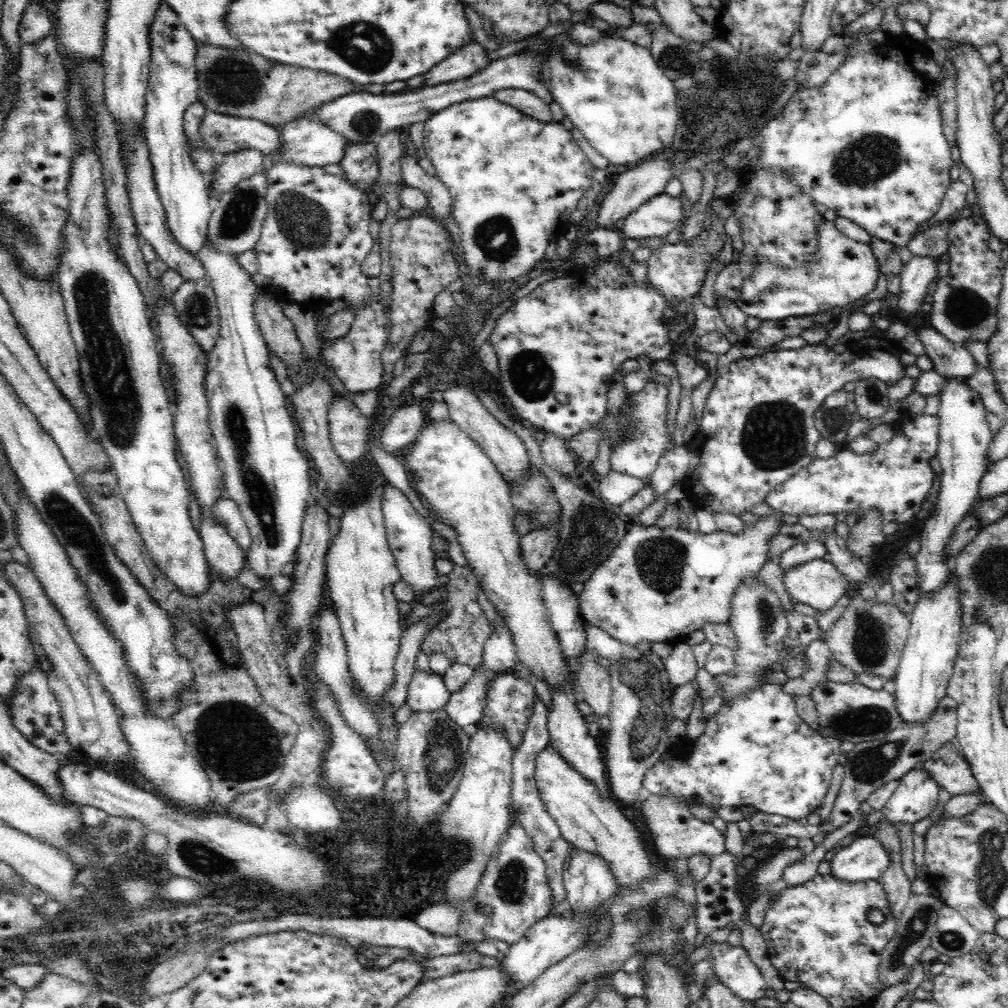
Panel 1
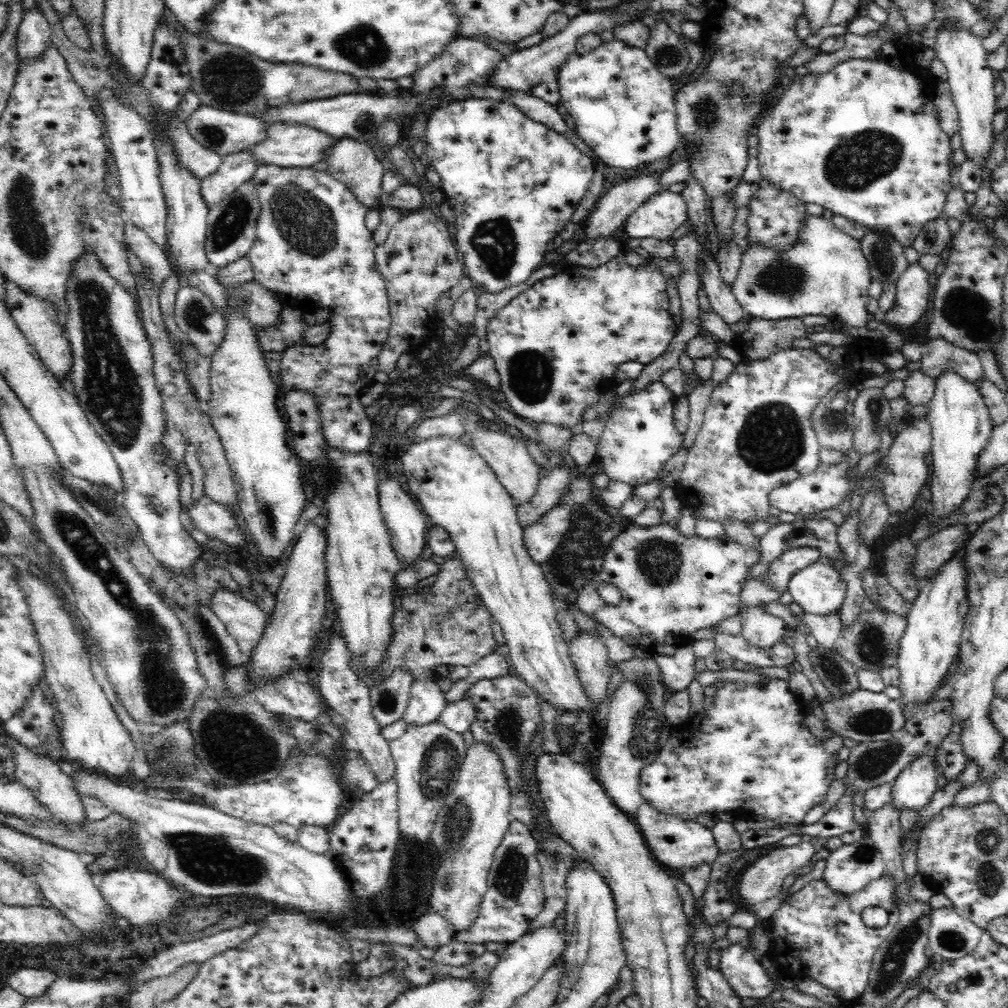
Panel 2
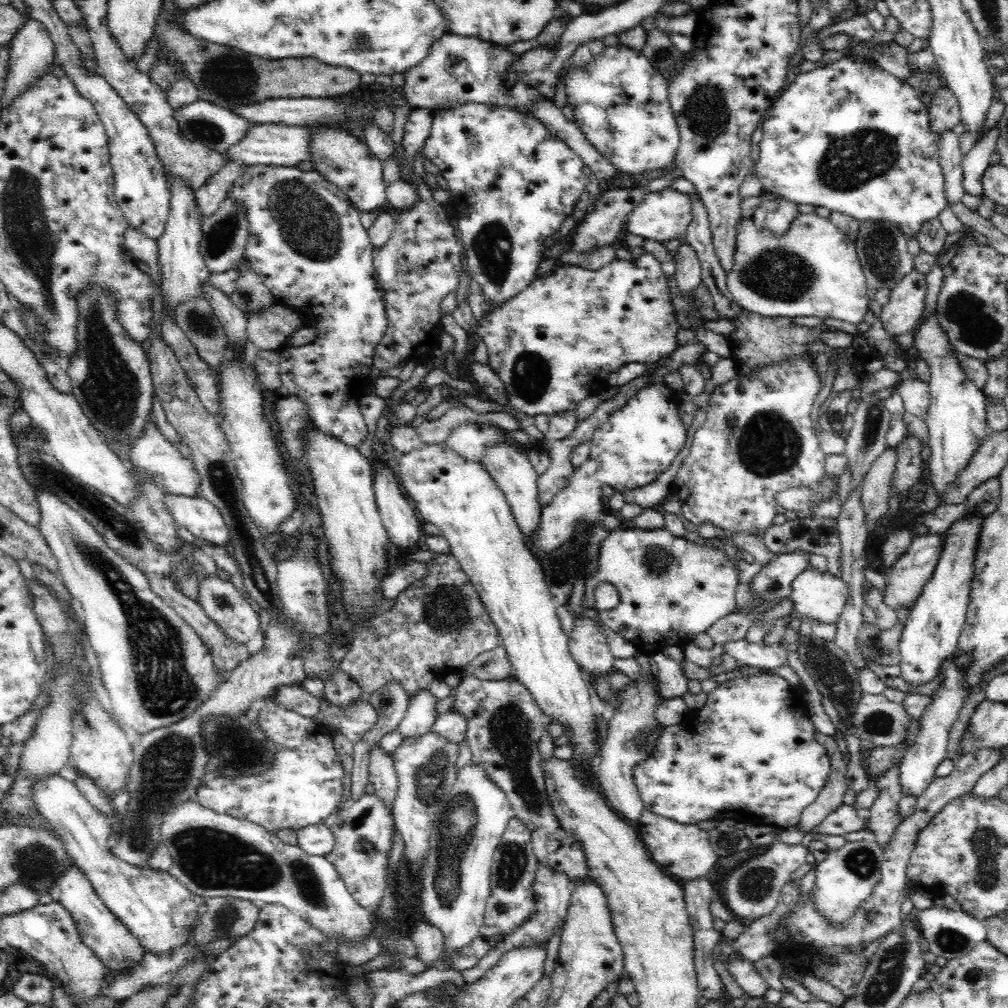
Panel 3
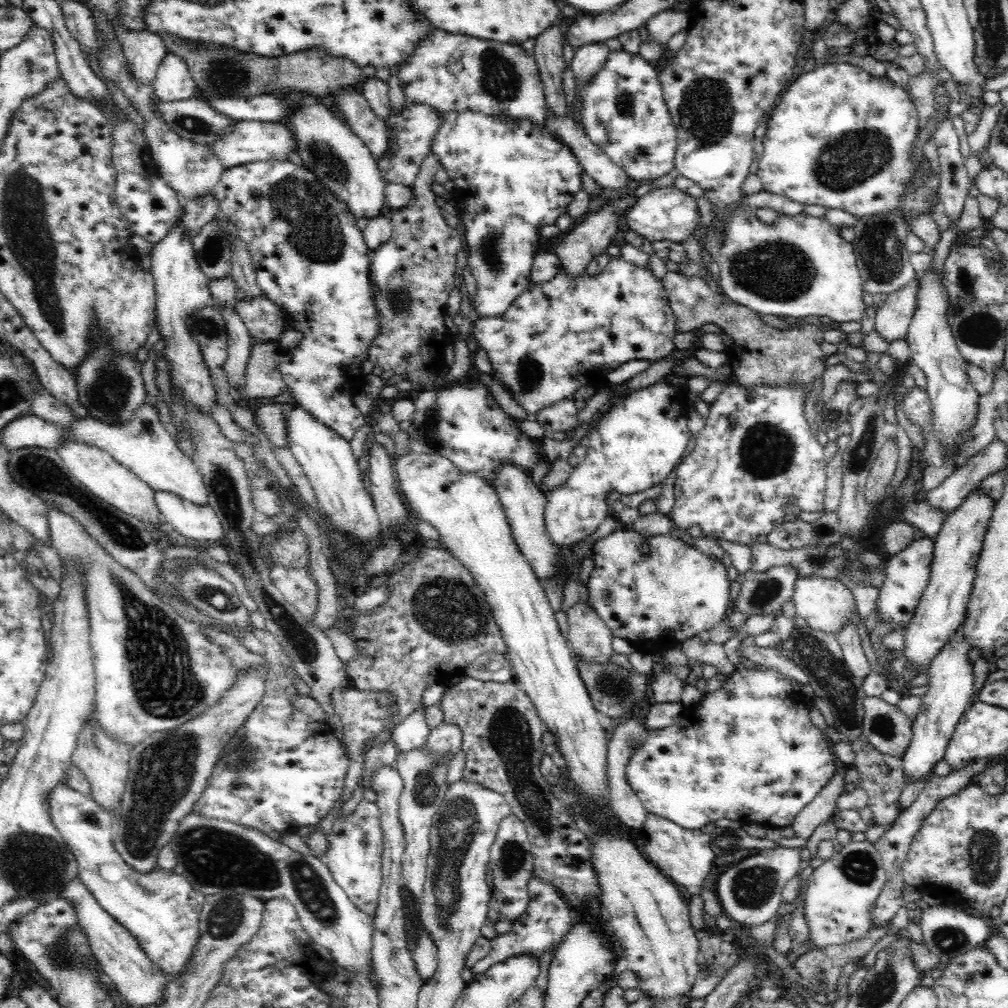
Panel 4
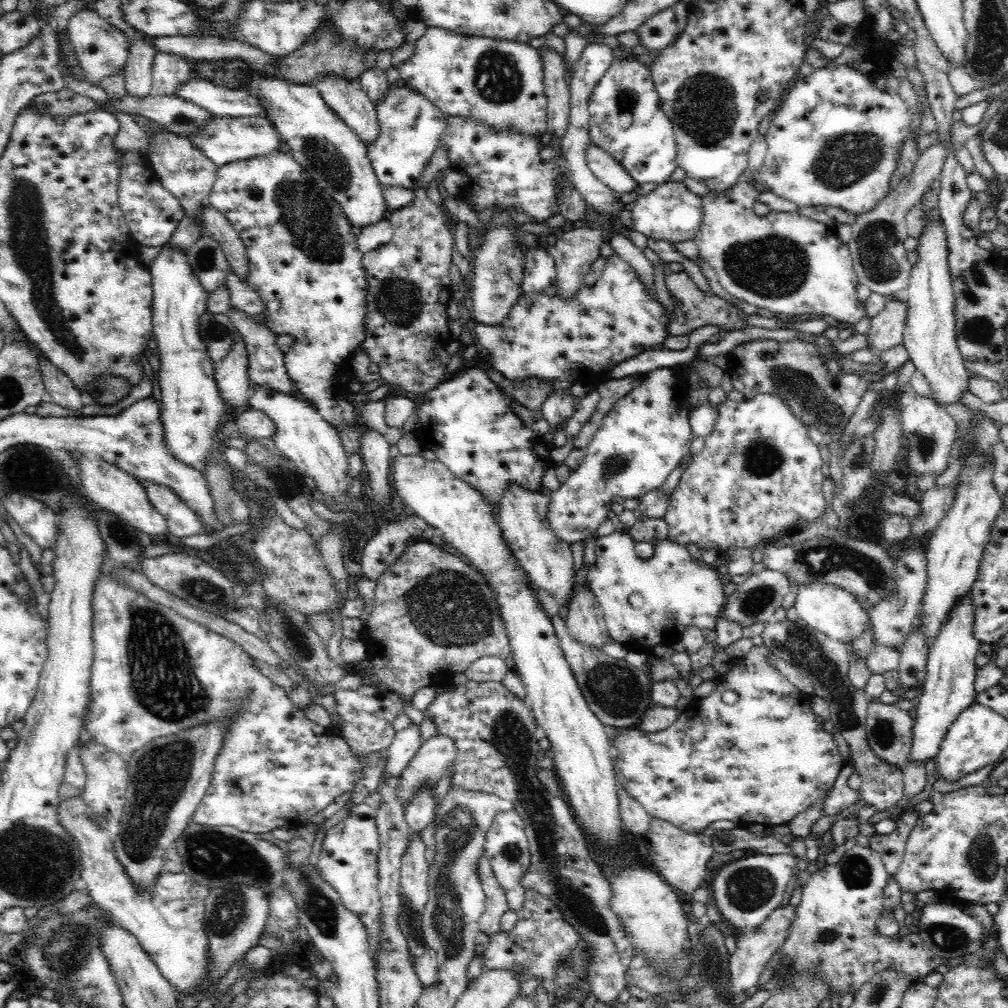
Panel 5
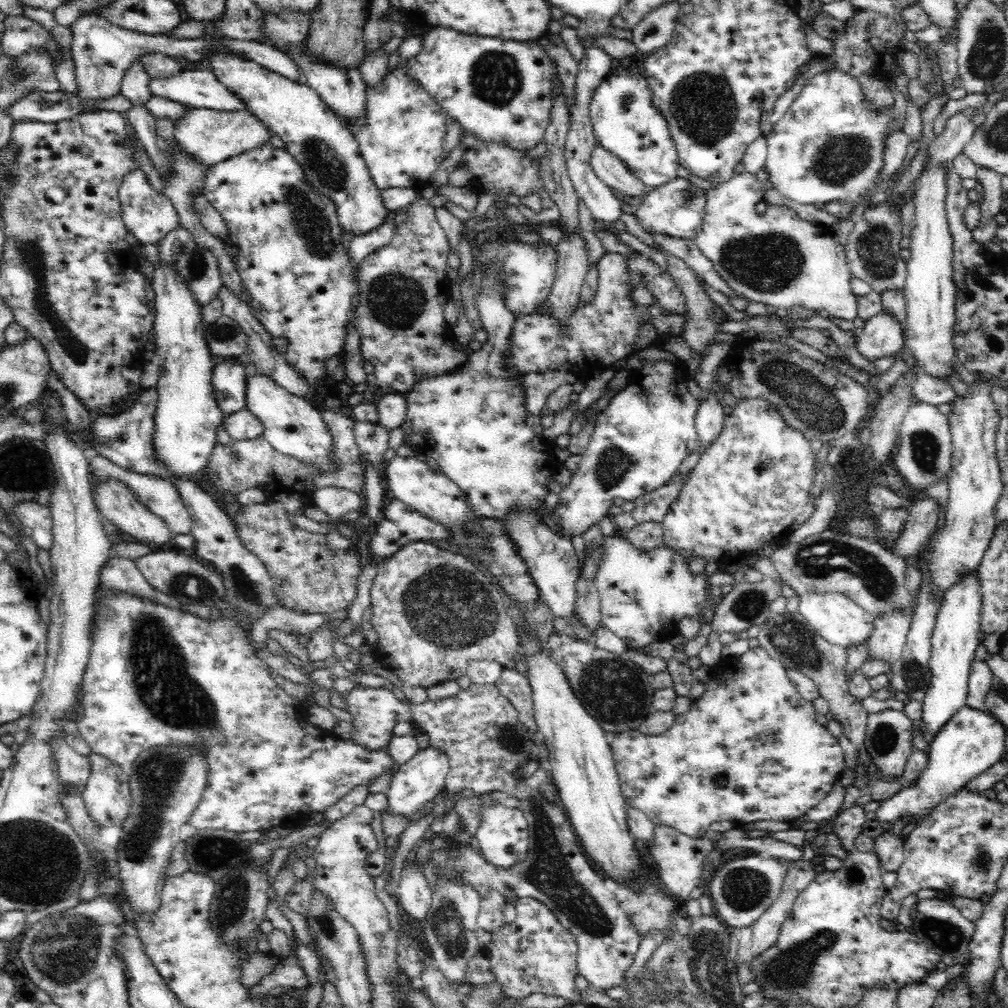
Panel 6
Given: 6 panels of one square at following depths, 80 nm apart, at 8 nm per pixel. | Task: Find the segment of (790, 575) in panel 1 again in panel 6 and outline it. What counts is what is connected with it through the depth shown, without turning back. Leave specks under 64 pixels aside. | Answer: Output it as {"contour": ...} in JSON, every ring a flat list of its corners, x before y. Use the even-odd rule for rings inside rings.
{"contour":[[804,594,800,596,799,612,821,638,845,650,852,646,867,645,875,630,875,616,842,594]]}

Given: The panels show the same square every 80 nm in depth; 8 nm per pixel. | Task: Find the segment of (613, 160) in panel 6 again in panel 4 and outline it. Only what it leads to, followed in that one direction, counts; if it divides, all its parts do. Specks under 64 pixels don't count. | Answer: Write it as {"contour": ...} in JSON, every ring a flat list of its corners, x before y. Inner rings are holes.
{"contour":[[547,116,546,130,556,133,562,140,568,142,574,155,578,157,579,164,586,171,586,175,592,177,604,189,620,190,626,188,630,178,620,166,599,148,593,144,583,129,578,129,578,124,572,118,555,118]]}

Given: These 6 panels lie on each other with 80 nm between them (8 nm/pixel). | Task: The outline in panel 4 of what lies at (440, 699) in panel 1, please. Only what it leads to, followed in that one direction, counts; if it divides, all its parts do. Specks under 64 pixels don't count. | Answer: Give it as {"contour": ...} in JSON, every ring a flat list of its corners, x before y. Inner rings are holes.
{"contour":[[419,706,408,716,408,720,393,727,391,740,396,750,396,759,425,744,429,728,424,719,424,709,423,706]]}

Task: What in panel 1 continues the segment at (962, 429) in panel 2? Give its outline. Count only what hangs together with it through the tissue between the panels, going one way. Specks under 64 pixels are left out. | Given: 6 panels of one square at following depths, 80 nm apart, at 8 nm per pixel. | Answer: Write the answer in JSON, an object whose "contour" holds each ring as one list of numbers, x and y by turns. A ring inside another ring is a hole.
{"contour":[[946,379,940,388,938,406,938,444,936,458,940,463,940,484,937,502,932,514,924,522,920,534,920,551,917,553,916,571,920,595,929,594,947,584,949,568,946,566,944,546,950,540,954,526,960,523,972,502,979,496,979,482,987,471,986,450,992,440,992,432,986,421,987,409,981,396,966,382]]}

